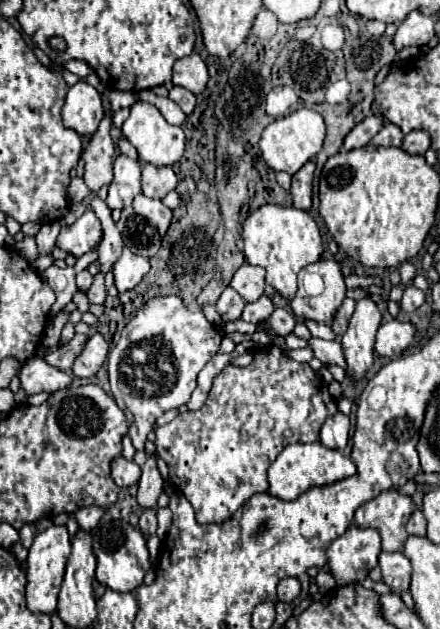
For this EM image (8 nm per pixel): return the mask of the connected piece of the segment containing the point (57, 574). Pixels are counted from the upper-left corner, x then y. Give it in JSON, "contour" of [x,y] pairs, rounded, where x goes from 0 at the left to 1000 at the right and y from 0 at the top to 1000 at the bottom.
{"contour":[[[116,835],[89,847],[66,873],[61,886],[61,965],[75,975],[120,975],[134,952],[134,933],[143,927],[148,898],[161,879],[161,857],[148,835]]]}

